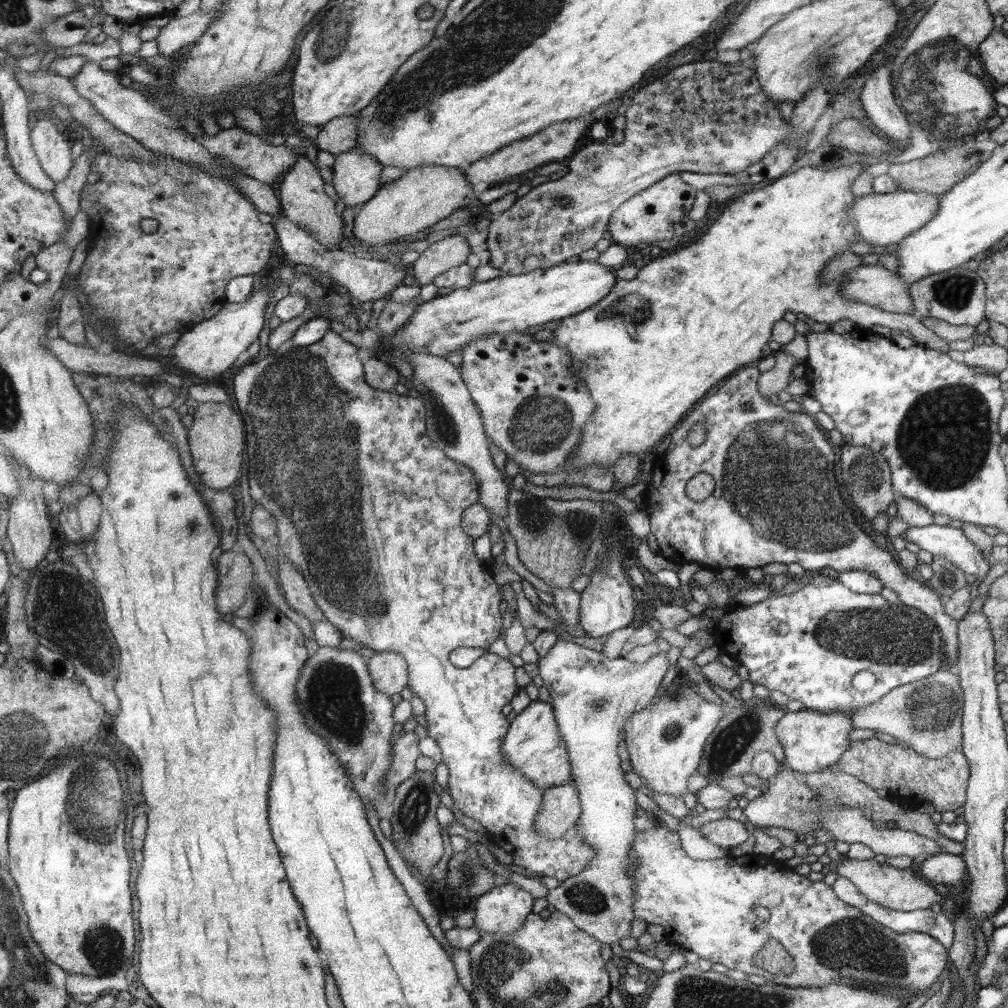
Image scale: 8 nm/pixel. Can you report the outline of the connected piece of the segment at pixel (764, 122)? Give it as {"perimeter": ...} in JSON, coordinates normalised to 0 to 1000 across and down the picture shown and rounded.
{"perimeter":[[[694,61],[688,63],[679,63],[675,67],[669,67],[665,73],[653,77],[651,81],[643,82],[636,86],[629,94],[627,104],[621,110],[621,126],[619,127],[619,140],[617,142],[603,143],[600,141],[588,141],[579,145],[575,151],[567,155],[567,159],[562,161],[564,170],[555,178],[528,186],[526,189],[513,197],[513,199],[499,211],[493,212],[485,222],[484,233],[481,237],[481,246],[486,250],[485,263],[493,266],[500,275],[504,272],[512,274],[531,269],[532,267],[546,266],[556,261],[560,261],[565,254],[573,254],[579,248],[585,246],[595,246],[595,238],[603,234],[603,225],[606,222],[606,215],[611,209],[627,194],[641,188],[641,187],[655,181],[660,175],[674,171],[694,171],[694,173],[726,173],[735,171],[746,163],[759,157],[759,155],[769,149],[783,133],[787,133],[787,125],[774,115],[774,106],[758,91],[757,84],[753,80],[752,72],[745,67],[740,67],[734,62],[716,63],[713,61]]]}

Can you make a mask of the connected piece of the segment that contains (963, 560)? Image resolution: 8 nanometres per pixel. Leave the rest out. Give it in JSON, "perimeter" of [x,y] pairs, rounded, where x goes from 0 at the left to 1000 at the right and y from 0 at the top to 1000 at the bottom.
{"perimeter":[[[925,519],[902,523],[895,530],[900,538],[911,540],[913,545],[923,548],[927,553],[939,554],[964,575],[974,577],[983,563],[974,547],[968,545],[968,541],[956,531],[953,524]]]}

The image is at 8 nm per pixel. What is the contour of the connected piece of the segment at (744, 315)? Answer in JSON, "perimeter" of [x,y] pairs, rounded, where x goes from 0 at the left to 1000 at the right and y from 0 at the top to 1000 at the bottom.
{"perimeter":[[[818,159],[818,163],[814,167],[798,165],[788,173],[775,175],[766,181],[760,181],[756,185],[752,185],[752,188],[742,188],[738,194],[728,197],[726,201],[716,208],[716,213],[696,232],[692,239],[688,239],[687,243],[683,243],[683,245],[679,245],[675,249],[660,250],[652,256],[641,257],[640,263],[633,268],[631,276],[613,278],[610,284],[606,286],[603,294],[589,305],[577,310],[575,313],[558,316],[558,319],[554,321],[554,325],[550,327],[548,342],[563,345],[563,352],[567,353],[566,367],[570,369],[571,374],[575,374],[575,378],[579,378],[579,382],[583,382],[583,386],[586,387],[586,397],[590,400],[589,412],[586,413],[585,419],[579,421],[578,438],[575,439],[571,450],[563,456],[562,465],[578,466],[578,464],[585,463],[587,460],[597,464],[606,464],[613,455],[618,454],[620,451],[641,450],[641,446],[645,442],[649,442],[651,438],[657,438],[657,435],[676,418],[675,415],[696,393],[700,393],[700,389],[710,379],[716,379],[718,373],[728,371],[728,367],[734,365],[730,361],[744,363],[744,359],[752,359],[756,355],[756,345],[764,339],[764,327],[769,325],[769,322],[774,317],[778,317],[778,313],[782,309],[788,312],[796,311],[802,316],[813,321],[825,322],[833,317],[843,317],[848,324],[854,326],[864,326],[867,322],[871,322],[889,328],[902,327],[905,329],[905,334],[910,341],[917,342],[921,346],[927,346],[933,350],[942,348],[940,339],[935,337],[925,327],[915,322],[914,315],[911,313],[905,315],[905,313],[899,312],[879,311],[876,307],[864,303],[851,299],[841,299],[841,296],[837,295],[836,292],[836,282],[844,268],[838,270],[834,275],[829,275],[825,281],[813,283],[813,279],[812,279],[812,274],[813,274],[813,270],[819,264],[821,258],[827,256],[832,250],[842,249],[842,242],[851,240],[853,237],[852,227],[848,223],[848,215],[844,214],[844,204],[848,201],[849,194],[843,189],[843,184],[847,181],[847,178],[853,172],[859,170],[853,165],[856,164],[848,162],[845,166],[837,166],[829,161]]]}

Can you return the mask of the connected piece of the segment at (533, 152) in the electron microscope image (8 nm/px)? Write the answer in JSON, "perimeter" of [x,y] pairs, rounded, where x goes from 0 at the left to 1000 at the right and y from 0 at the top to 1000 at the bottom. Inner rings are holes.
{"perimeter":[[[597,109],[587,110],[582,114],[575,115],[569,119],[563,119],[559,122],[547,123],[534,134],[527,135],[524,138],[514,139],[505,143],[503,146],[497,147],[490,154],[481,155],[479,158],[473,159],[460,167],[463,179],[467,180],[467,185],[472,185],[474,181],[484,181],[489,184],[490,181],[518,173],[522,169],[530,169],[532,165],[542,163],[542,161],[560,161],[562,155],[565,155],[565,151],[571,147],[571,141],[575,137],[575,127],[577,131],[581,129],[585,117],[589,119],[589,114],[596,115]]]}

